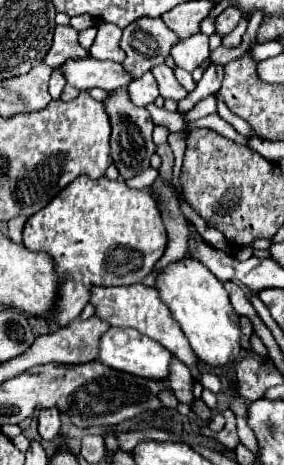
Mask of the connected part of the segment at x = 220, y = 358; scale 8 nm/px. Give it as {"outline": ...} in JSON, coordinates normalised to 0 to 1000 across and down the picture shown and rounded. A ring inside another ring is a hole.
{"outline":[[[687,555],[602,563],[546,594],[546,619],[567,649],[630,692],[680,757],[743,787],[792,787],[842,774],[842,680],[827,675],[799,624],[729,572]]]}

